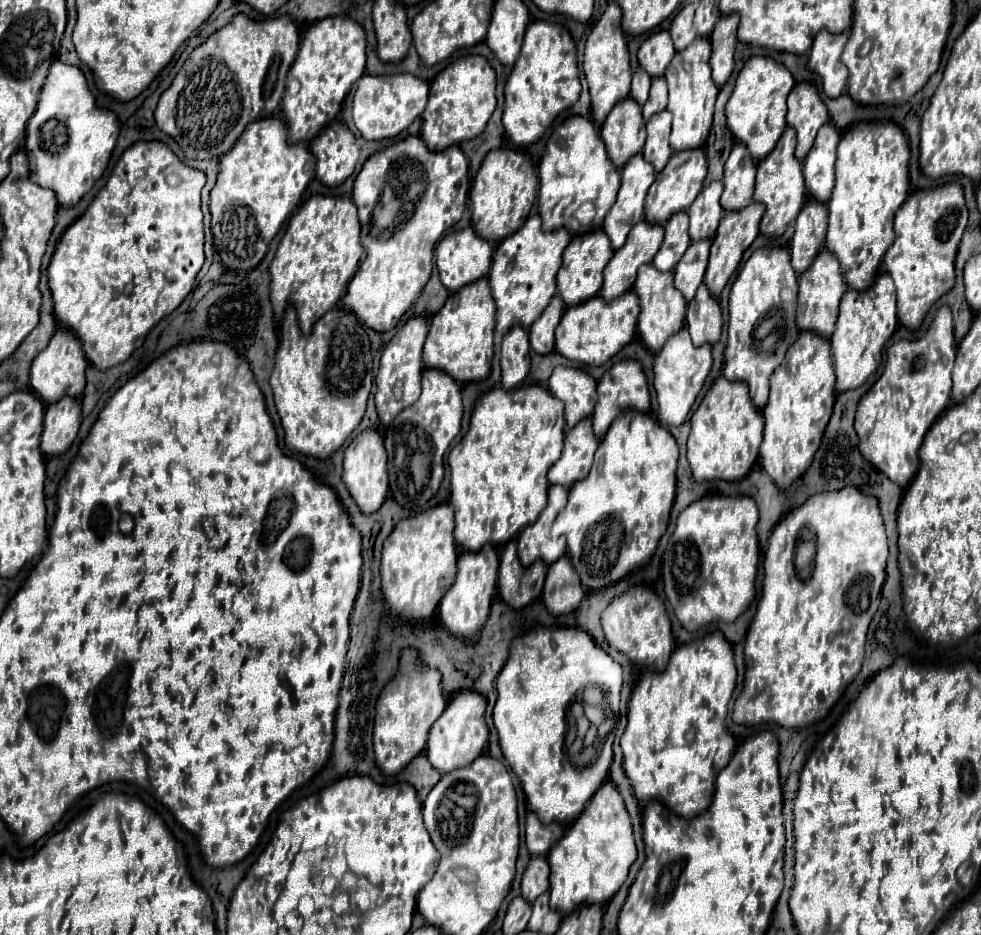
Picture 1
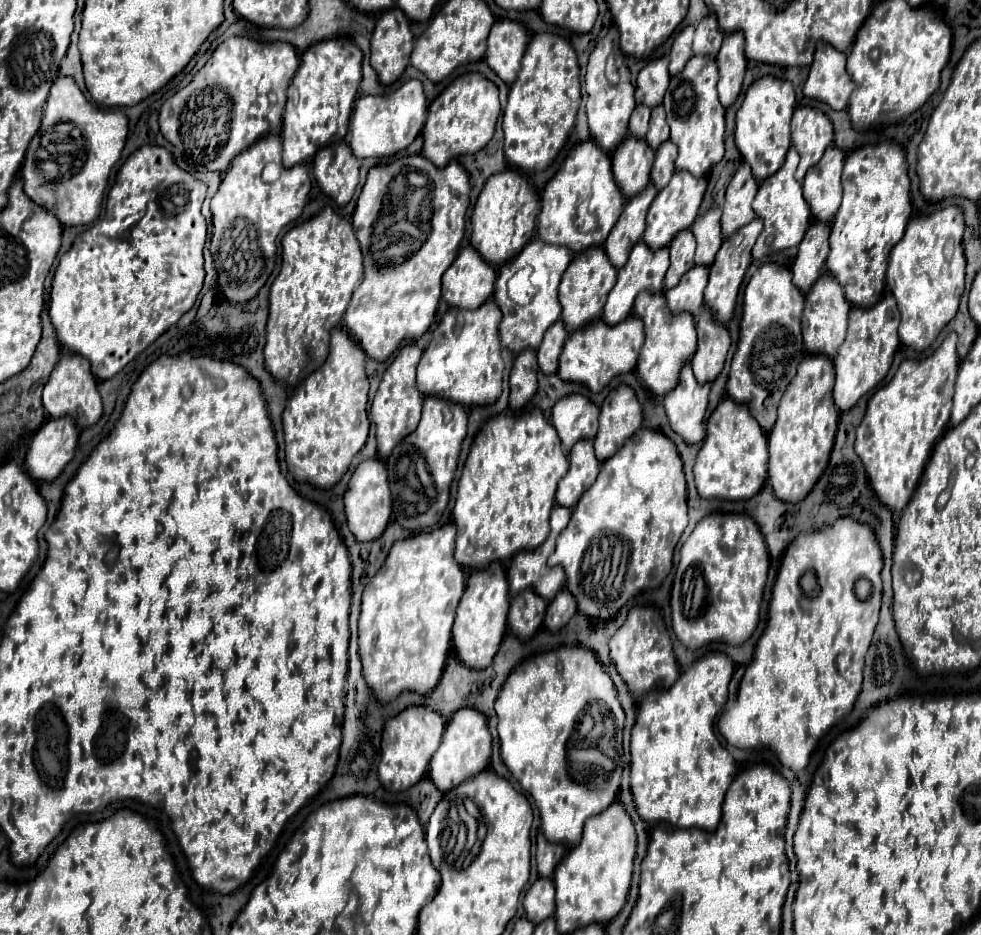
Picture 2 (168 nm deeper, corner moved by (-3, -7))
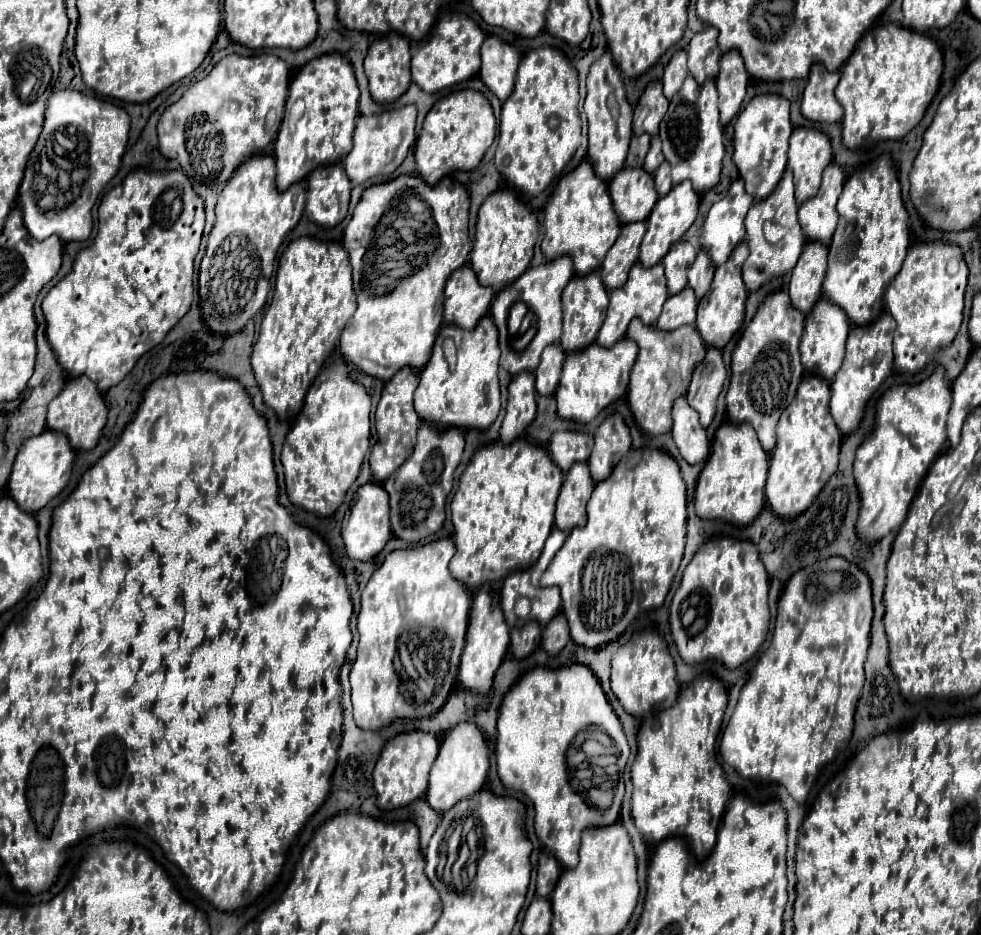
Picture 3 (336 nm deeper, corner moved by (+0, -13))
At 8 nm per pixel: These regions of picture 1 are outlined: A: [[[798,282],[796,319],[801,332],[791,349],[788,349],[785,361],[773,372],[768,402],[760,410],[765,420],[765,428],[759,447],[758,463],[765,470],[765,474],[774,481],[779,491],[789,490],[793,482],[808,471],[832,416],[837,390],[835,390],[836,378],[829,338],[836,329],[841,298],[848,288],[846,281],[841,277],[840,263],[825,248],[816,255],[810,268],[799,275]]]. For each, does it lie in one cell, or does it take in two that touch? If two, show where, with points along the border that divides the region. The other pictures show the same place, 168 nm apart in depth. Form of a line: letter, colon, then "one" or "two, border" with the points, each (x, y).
A: two, border (801, 331), (810, 330), (828, 339)

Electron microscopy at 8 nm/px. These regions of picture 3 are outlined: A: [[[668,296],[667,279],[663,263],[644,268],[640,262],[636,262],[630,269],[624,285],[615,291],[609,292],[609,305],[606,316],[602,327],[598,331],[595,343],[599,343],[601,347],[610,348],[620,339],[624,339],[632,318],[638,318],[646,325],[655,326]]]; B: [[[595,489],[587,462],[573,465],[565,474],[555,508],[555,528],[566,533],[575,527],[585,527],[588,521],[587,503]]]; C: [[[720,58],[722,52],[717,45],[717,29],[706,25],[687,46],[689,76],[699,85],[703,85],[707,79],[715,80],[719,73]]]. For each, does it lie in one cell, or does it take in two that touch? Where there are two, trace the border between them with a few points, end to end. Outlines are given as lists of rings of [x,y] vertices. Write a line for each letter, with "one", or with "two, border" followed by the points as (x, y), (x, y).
A: one
B: one
C: one

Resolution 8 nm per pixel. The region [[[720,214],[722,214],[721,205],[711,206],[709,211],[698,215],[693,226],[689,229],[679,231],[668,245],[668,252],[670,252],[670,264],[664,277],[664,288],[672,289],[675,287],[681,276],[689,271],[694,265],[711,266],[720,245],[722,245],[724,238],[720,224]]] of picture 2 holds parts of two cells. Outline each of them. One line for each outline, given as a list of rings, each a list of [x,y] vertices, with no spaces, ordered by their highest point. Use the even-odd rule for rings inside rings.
[[[721,205],[711,206],[709,211],[698,215],[690,228],[696,239],[694,262],[711,266],[724,238],[720,224]]]
[[[691,229],[679,231],[668,245],[670,252],[670,264],[664,277],[664,288],[675,287],[681,276],[689,271],[695,264],[696,239]]]

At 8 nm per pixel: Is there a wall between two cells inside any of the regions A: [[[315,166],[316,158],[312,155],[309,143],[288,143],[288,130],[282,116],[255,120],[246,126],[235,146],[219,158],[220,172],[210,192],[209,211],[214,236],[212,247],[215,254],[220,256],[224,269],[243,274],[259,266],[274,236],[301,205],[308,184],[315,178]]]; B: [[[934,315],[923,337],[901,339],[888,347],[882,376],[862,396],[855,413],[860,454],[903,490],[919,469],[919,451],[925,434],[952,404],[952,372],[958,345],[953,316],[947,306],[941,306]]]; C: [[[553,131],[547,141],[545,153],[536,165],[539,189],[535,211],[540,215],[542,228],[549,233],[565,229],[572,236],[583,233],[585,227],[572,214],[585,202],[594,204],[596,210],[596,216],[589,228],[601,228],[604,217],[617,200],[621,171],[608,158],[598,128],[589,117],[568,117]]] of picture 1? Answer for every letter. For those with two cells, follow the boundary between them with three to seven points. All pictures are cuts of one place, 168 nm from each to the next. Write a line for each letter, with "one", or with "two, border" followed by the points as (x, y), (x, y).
A: one
B: one
C: one

